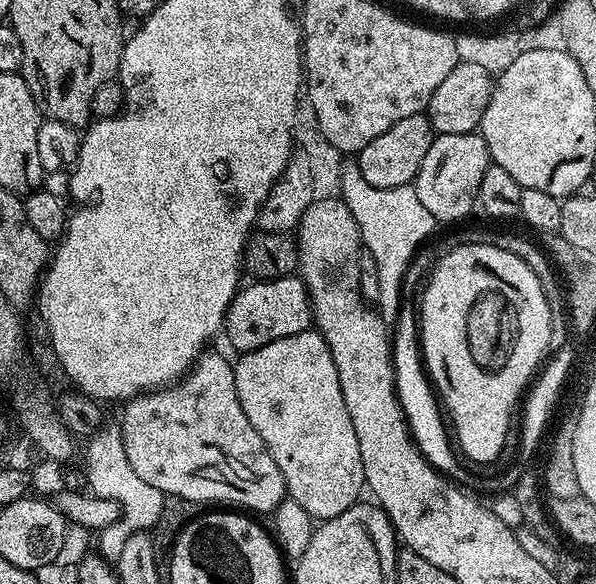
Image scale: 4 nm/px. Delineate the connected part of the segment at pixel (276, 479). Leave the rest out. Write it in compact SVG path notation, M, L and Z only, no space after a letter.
M203 352L181 381L164 389L156 389L154 392L140 397L132 397L125 402L123 409L126 410L120 417L120 424L124 451L128 451L128 463L132 463L136 475L140 475L140 479L144 479L144 483L156 487L167 498L179 497L182 501L227 501L230 504L227 506L241 507L254 515L259 515L258 513L273 514L274 508L281 501L287 500L286 480L284 475L280 475L280 467L276 467L276 459L272 459L268 447L264 447L264 439L260 439L260 435L256 435L256 427L252 427L252 423L248 423L248 415L244 415L244 407L240 407L240 395L236 395L236 379L234 378L231 358L228 359L221 357L218 353L210 352Z

